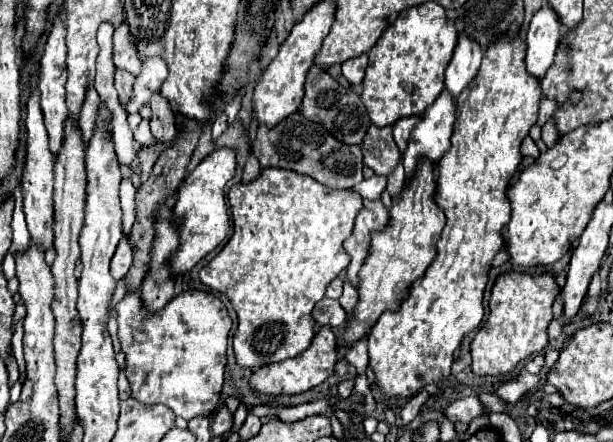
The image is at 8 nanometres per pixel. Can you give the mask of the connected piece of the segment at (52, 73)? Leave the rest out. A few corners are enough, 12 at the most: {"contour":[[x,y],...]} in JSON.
{"contour":[[57,16],[41,58],[41,112],[49,150],[63,146],[65,22]]}

